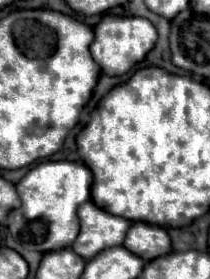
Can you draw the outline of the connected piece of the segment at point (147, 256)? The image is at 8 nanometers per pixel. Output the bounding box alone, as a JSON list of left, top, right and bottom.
[123,222,171,262]

